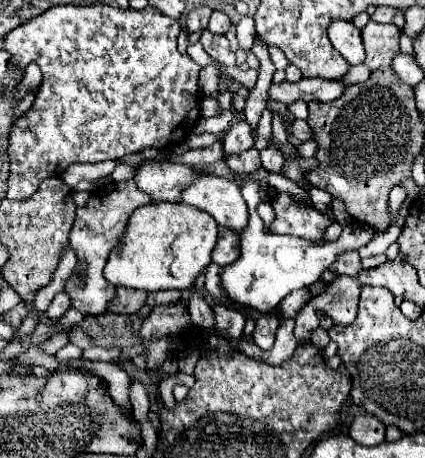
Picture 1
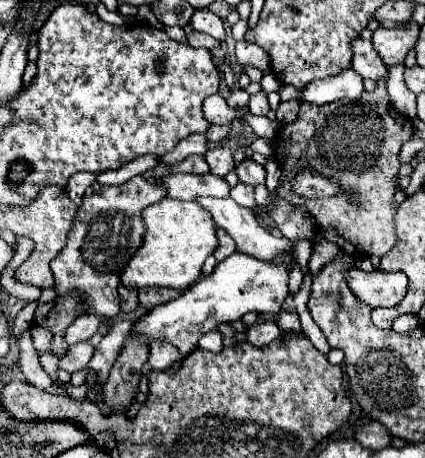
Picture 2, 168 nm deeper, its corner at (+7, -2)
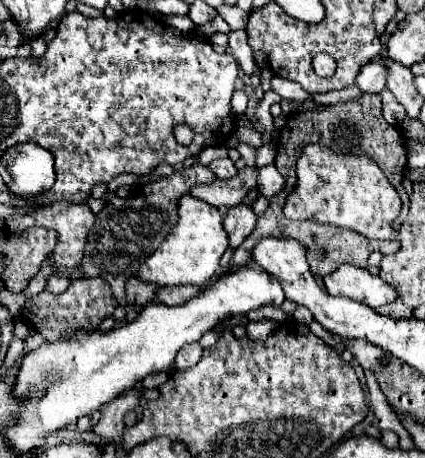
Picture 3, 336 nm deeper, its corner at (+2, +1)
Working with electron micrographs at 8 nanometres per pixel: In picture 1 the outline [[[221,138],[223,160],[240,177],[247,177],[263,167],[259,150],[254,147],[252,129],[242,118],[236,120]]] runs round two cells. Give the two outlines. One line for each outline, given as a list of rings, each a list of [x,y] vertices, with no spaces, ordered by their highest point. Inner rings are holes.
[[[242,118],[236,120],[222,135],[223,160],[236,156],[254,147],[254,138],[250,125]]]
[[[252,147],[236,156],[228,157],[225,164],[236,174],[238,173],[240,177],[247,177],[247,175],[263,167],[260,160],[259,150]]]

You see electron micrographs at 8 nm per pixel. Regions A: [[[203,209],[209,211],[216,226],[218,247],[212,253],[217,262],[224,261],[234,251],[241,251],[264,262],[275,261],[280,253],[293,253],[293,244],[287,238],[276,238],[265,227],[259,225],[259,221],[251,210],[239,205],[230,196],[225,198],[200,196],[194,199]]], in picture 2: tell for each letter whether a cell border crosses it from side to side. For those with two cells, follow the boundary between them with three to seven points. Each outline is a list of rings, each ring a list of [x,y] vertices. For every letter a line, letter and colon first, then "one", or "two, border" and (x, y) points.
A: two, border (216, 228), (220, 227), (232, 239), (236, 249)

